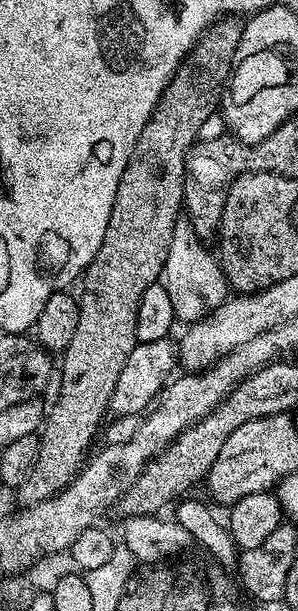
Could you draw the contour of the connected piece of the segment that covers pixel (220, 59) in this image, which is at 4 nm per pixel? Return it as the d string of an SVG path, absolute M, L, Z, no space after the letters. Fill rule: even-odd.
M228 16L220 18L200 36L199 43L183 59L179 71L165 88L157 108L149 118L149 124L145 124L141 136L137 136L137 144L129 156L129 164L125 164L125 172L121 172L121 184L117 184L117 196L113 200L113 212L109 212L109 228L105 228L105 240L101 240L97 256L93 256L83 272L83 294L79 298L77 332L73 332L69 348L61 354L63 375L60 378L58 375L57 378L59 395L46 411L39 434L37 460L27 479L17 487L17 494L23 501L21 503L27 506L52 501L55 495L61 493L78 476L88 461L87 449L90 448L95 433L98 435L104 425L103 417L108 417L117 376L121 376L121 368L125 368L125 360L129 360L129 352L133 352L137 344L137 308L145 296L145 288L160 281L163 265L169 256L169 244L173 240L173 228L185 210L183 189L187 156L192 146L200 141L209 119L220 113L227 83L231 81L231 68L235 64L235 53L243 35L243 27L242 21Z

